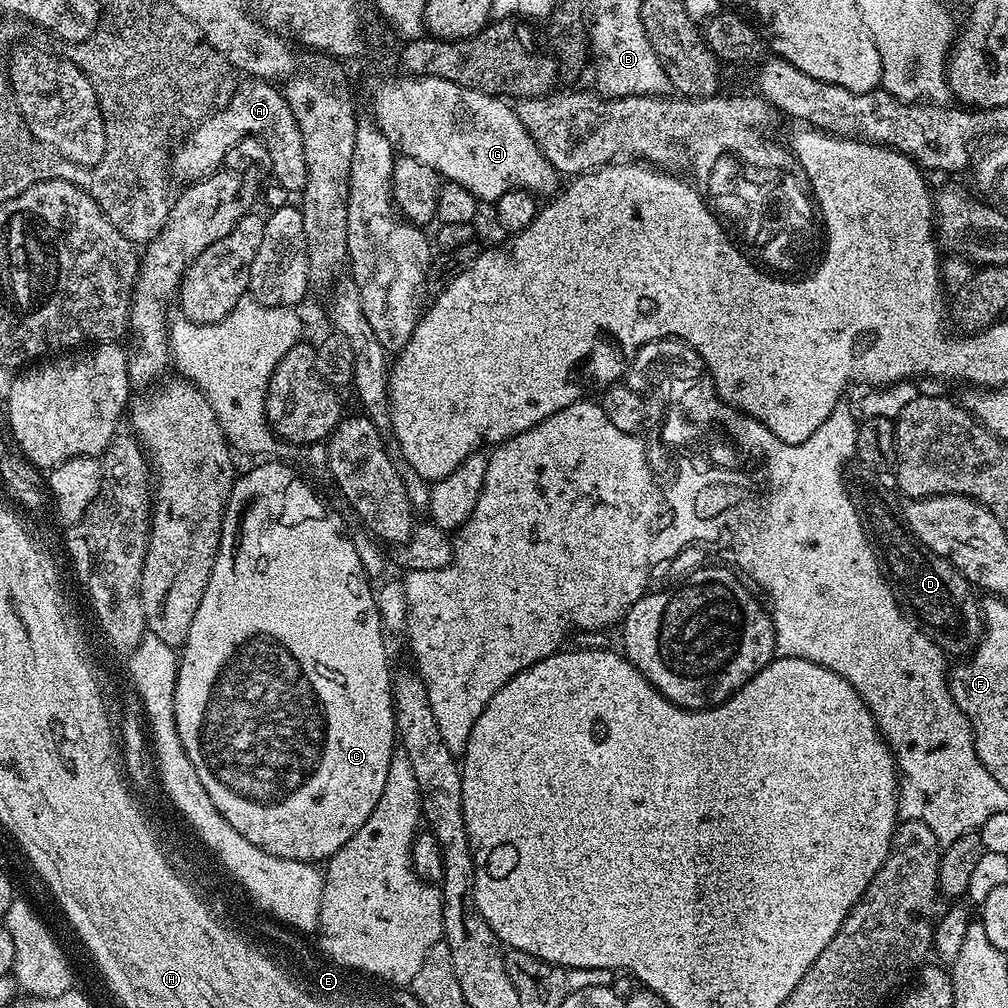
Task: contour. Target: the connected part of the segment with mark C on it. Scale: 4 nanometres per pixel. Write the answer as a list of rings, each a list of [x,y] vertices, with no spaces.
[[[268,462],[257,463],[260,465],[257,468],[250,469],[245,476],[244,473],[237,475],[236,485],[232,487],[232,493],[224,511],[224,521],[220,531],[220,545],[210,574],[210,582],[202,594],[202,602],[198,602],[194,622],[190,622],[190,634],[186,638],[186,642],[178,656],[180,669],[174,686],[174,720],[178,726],[178,738],[182,738],[182,746],[186,746],[186,754],[190,758],[190,762],[194,762],[194,770],[198,774],[206,794],[210,794],[210,802],[214,802],[214,806],[218,806],[222,818],[226,818],[226,822],[230,822],[230,826],[234,826],[234,830],[238,830],[238,834],[242,834],[242,838],[246,838],[246,842],[250,842],[254,846],[258,846],[258,850],[266,850],[266,854],[274,854],[278,858],[326,862],[334,853],[342,850],[342,846],[346,846],[346,842],[350,842],[350,838],[354,838],[354,834],[358,834],[362,822],[366,822],[366,818],[370,818],[374,806],[378,806],[378,798],[382,798],[382,790],[386,787],[386,774],[390,770],[390,758],[398,748],[396,715],[392,709],[392,678],[394,672],[393,669],[388,669],[388,648],[384,645],[386,633],[384,625],[380,623],[380,615],[376,609],[374,588],[367,574],[362,570],[358,550],[354,550],[354,542],[349,529],[347,527],[344,529],[343,518],[334,509],[327,508],[320,501],[318,493],[308,492],[307,482],[290,465],[264,463]]]

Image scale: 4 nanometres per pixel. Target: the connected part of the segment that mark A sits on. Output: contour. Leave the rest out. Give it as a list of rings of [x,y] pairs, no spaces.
[[[245,79],[237,87],[235,94],[230,98],[230,102],[221,112],[216,112],[206,120],[201,120],[199,124],[191,129],[192,132],[184,140],[184,145],[180,149],[173,151],[170,156],[170,172],[183,182],[195,182],[205,180],[213,172],[223,165],[224,155],[244,136],[257,136],[264,141],[266,150],[272,159],[271,171],[276,172],[276,180],[288,192],[303,193],[308,179],[306,178],[306,150],[302,146],[302,130],[298,130],[298,122],[286,102],[283,91],[275,83],[267,80]]]

